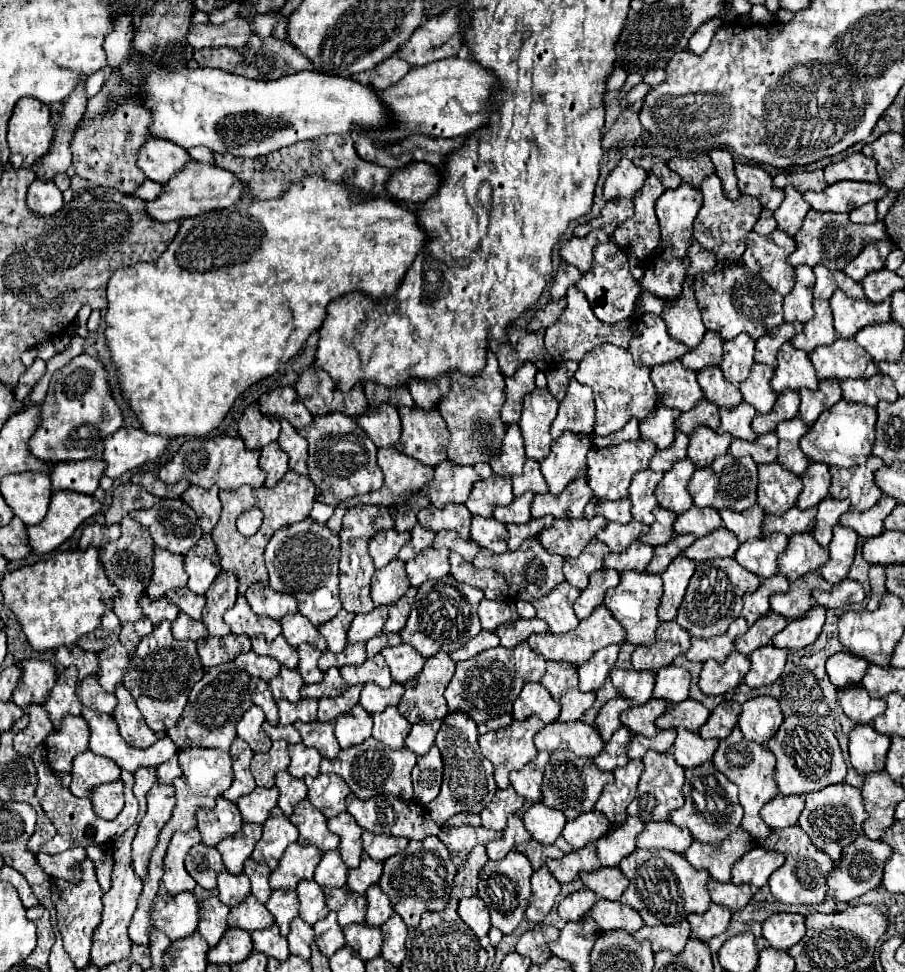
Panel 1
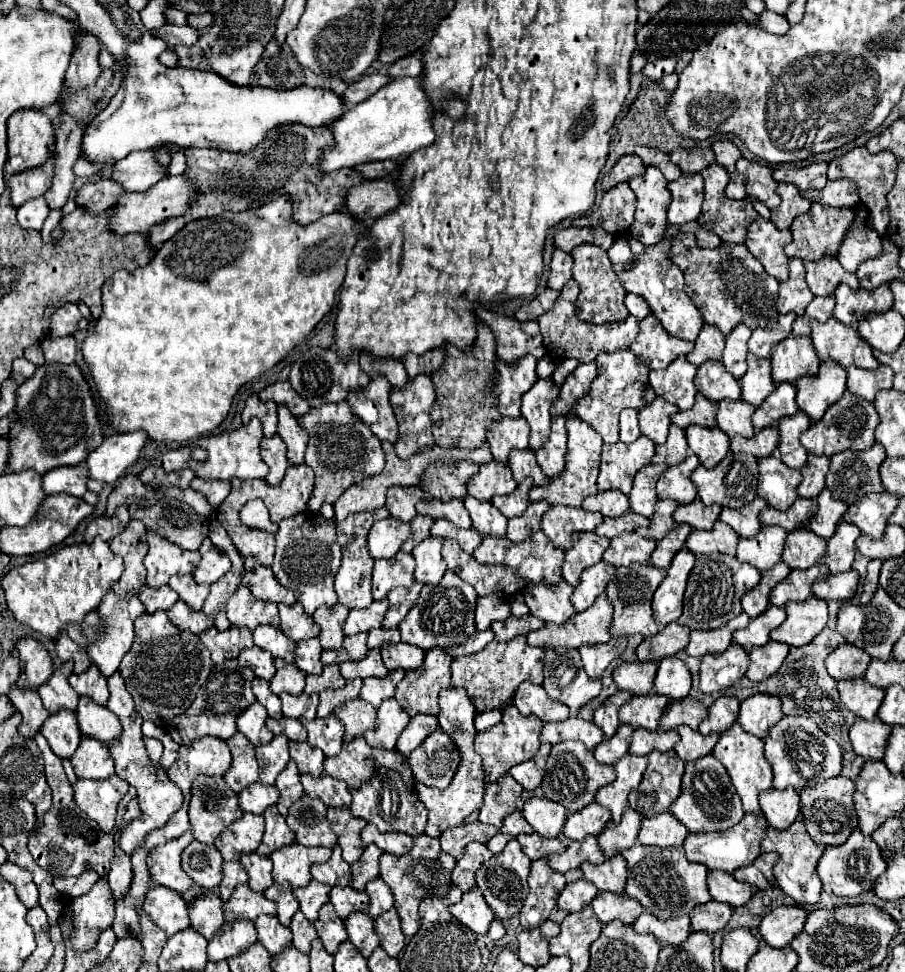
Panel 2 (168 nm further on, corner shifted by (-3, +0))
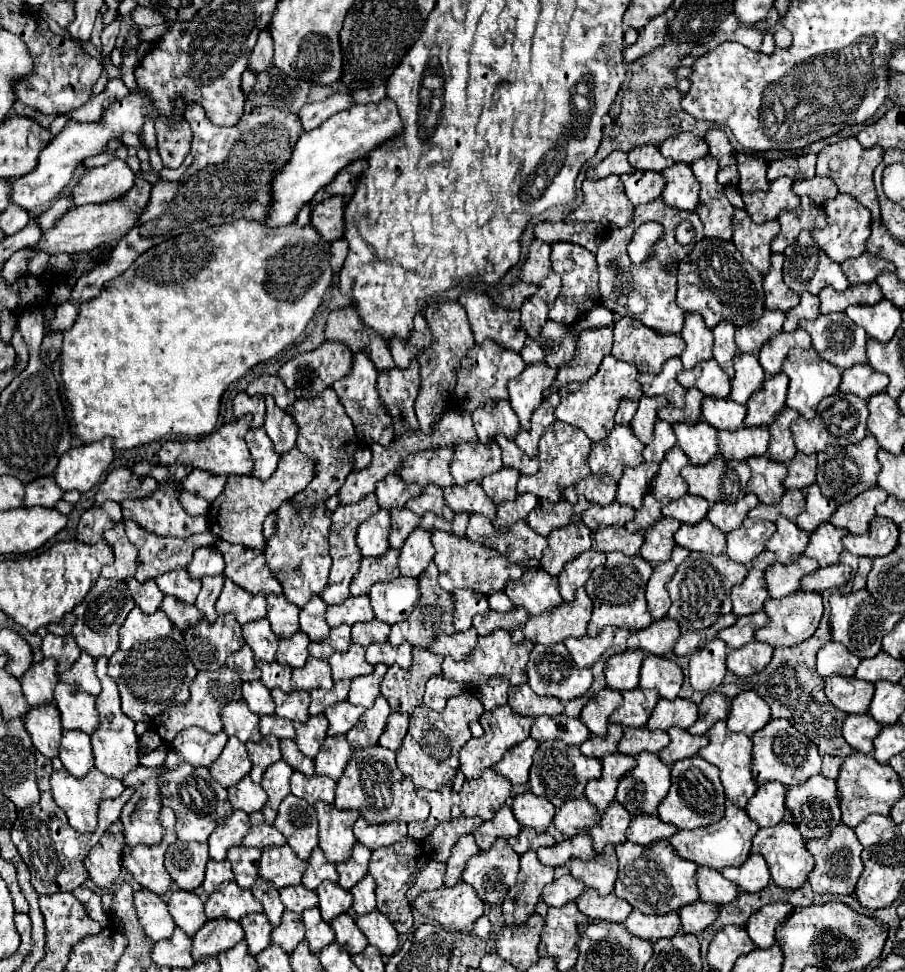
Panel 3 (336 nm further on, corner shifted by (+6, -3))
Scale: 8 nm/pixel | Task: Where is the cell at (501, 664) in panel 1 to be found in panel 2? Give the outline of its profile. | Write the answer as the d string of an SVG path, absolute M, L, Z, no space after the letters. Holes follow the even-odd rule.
M524 636L512 638L508 642L492 640L490 644L486 644L484 650L476 652L476 654L452 658L450 670L452 670L452 686L466 688L466 692L470 694L470 698L476 706L476 712L484 712L484 710L492 710L492 708L502 708L524 680L542 684L544 650L538 646L530 646Z

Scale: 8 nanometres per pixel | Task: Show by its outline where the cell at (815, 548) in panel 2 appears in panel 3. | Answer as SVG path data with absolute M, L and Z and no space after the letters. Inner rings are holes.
M779 517L775 521L775 525L777 525L777 533L769 539L767 549L777 555L777 561L779 563L789 565L789 563L797 561L797 557L803 555L807 543L809 543L809 535L803 533L787 517Z

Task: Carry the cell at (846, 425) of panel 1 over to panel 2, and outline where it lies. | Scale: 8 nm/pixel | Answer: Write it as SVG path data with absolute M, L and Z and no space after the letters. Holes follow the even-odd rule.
M844 392L844 396L826 410L826 414L822 416L820 422L812 424L800 436L800 440L808 452L824 454L824 456L832 456L842 450L866 450L874 444L874 428L878 426L878 422L880 422L880 418L878 418L878 412L872 402L868 402L856 394Z

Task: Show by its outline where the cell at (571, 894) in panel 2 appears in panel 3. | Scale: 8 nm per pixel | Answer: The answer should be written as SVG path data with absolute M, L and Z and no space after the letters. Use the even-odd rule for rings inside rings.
M563 875L561 879L555 879L543 889L541 899L549 907L561 907L569 901L575 901L585 891L585 885L579 879L573 879L571 875Z

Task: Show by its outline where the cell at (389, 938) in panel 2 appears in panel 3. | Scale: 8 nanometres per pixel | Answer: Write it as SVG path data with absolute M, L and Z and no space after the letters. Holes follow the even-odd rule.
M375 909L369 915L359 917L357 927L363 931L369 945L377 947L383 955L393 955L395 953L395 949L399 945L399 935L397 935L395 927L391 925L391 921L383 913L379 913Z

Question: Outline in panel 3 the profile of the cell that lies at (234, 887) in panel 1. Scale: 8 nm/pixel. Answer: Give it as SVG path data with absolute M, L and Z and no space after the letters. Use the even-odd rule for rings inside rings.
M209 859L207 871L205 871L205 881L203 881L205 893L207 893L207 895L215 893L217 887L219 887L221 883L225 883L225 881L235 881L233 869L231 869L229 861L227 861L227 859L225 859L225 861L213 861L213 859Z

